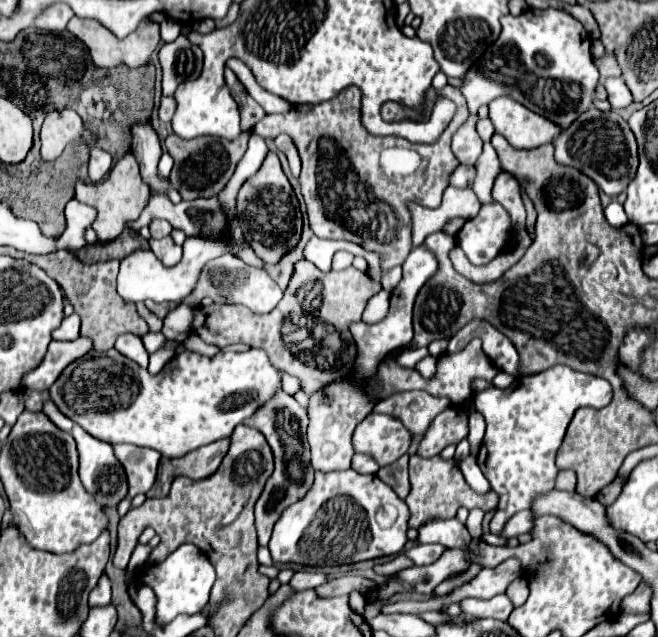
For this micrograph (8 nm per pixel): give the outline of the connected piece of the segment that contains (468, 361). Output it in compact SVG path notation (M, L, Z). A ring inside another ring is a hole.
M471 342L459 354L443 354L437 360L435 378L427 380L419 374L417 390L427 390L433 396L445 396L455 406L463 406L473 396L471 380L473 378L493 380L493 376L495 368L491 360L485 356L481 348L477 348L477 342Z

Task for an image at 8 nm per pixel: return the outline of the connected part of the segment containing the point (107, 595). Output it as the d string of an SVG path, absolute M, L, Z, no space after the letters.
M103 572L97 586L89 594L89 606L105 606L109 602L111 602L111 582L109 582L107 574Z

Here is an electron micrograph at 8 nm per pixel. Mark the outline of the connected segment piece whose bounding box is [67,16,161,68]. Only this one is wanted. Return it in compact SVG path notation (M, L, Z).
M73 16L67 24L67 30L73 32L79 40L83 40L91 52L91 58L95 62L95 66L99 68L113 68L113 66L119 66L119 64L127 64L131 68L137 68L137 66L143 66L149 62L149 56L151 52L159 46L159 24L151 22L151 20L141 20L137 30L131 32L129 36L125 38L117 38L113 36L103 24L99 24L97 20L87 20L87 18L77 18Z

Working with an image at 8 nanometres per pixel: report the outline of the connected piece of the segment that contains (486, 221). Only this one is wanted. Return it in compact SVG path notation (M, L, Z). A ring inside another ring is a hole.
M489 202L483 204L479 214L467 220L457 234L457 244L473 264L487 264L499 256L511 238L511 218L507 210Z

